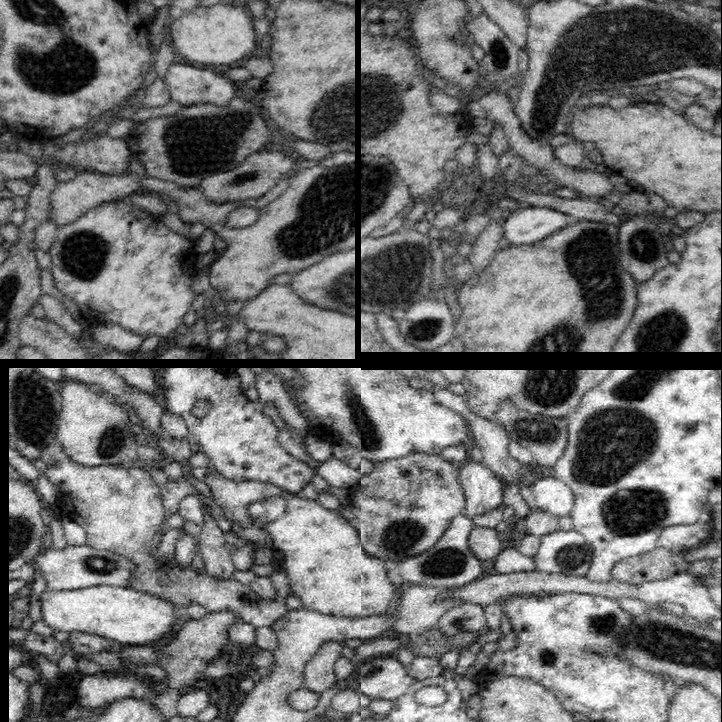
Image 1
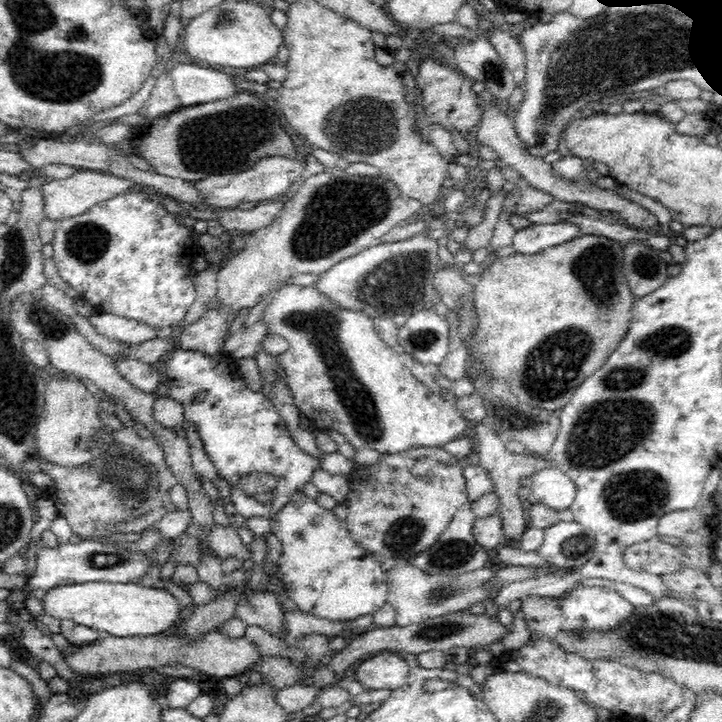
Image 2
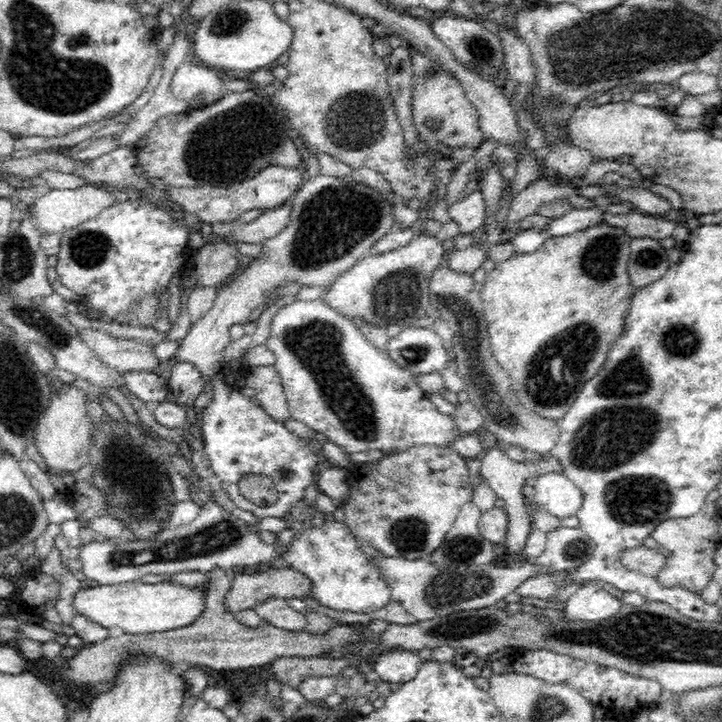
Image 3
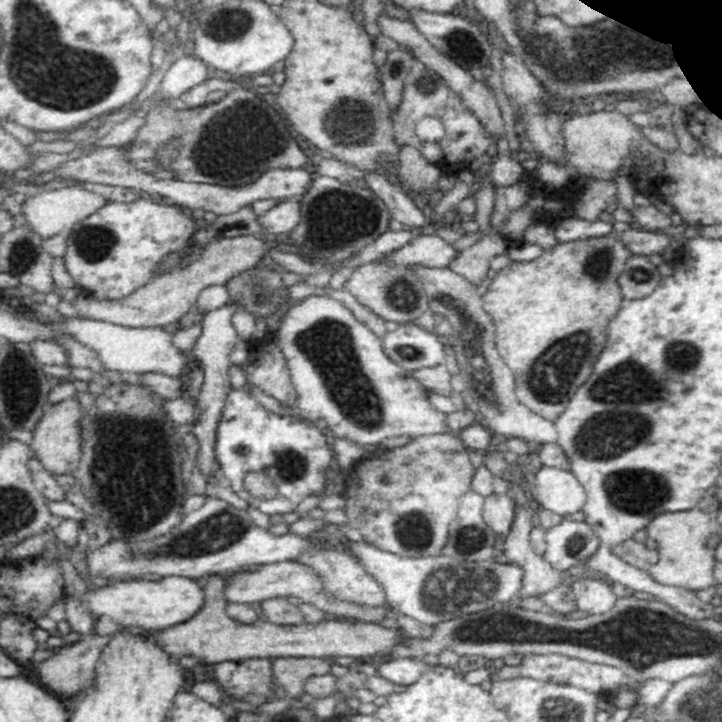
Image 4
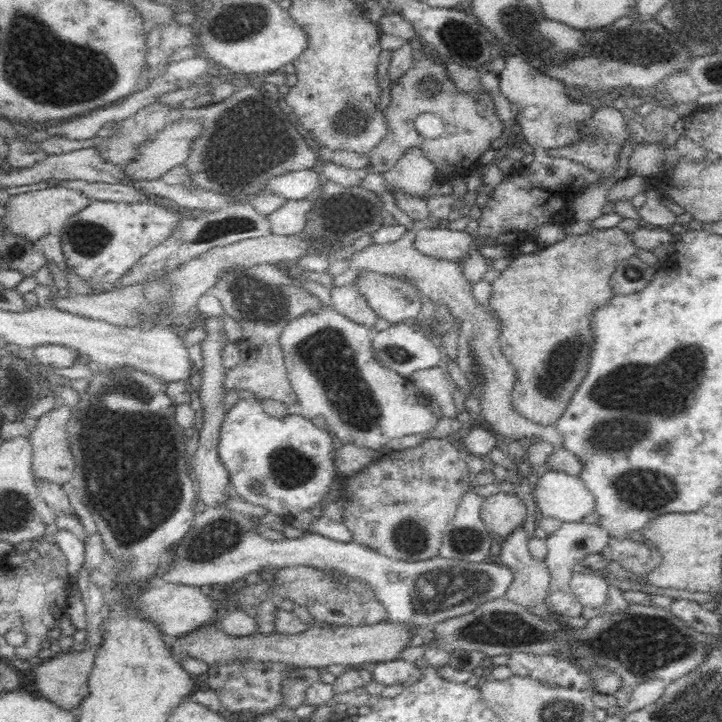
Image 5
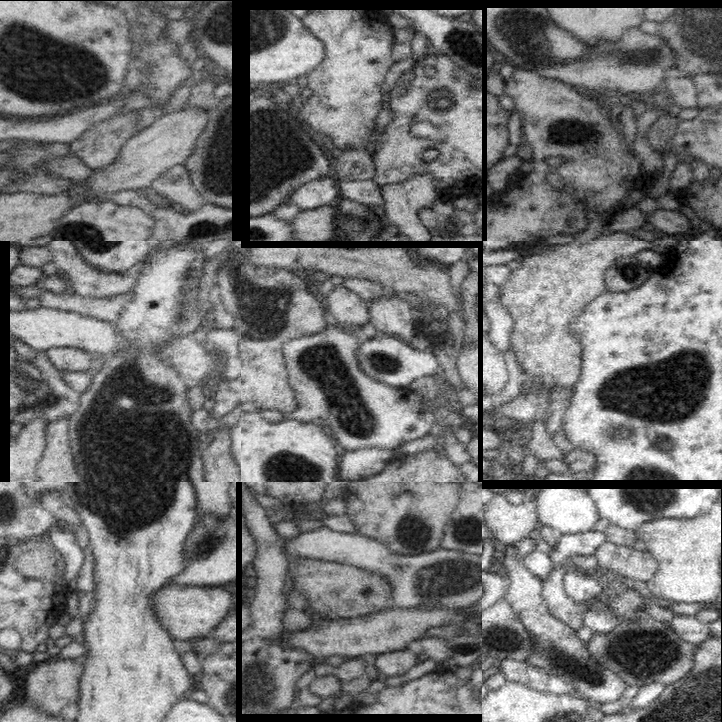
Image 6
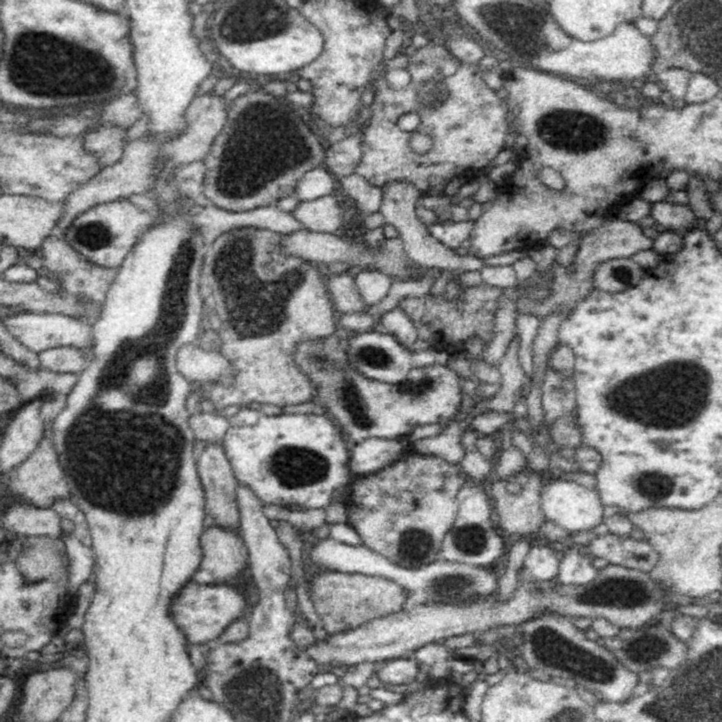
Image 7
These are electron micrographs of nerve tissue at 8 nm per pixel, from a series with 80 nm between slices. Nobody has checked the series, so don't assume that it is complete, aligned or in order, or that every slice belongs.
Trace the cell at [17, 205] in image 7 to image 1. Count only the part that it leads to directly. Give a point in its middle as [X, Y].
[71, 201]

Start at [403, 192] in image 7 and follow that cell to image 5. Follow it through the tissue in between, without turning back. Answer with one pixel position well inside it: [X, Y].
[414, 174]

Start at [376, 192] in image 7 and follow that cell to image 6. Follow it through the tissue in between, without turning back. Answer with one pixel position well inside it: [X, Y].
[366, 192]

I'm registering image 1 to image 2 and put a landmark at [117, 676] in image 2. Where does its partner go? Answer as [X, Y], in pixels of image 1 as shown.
[126, 682]

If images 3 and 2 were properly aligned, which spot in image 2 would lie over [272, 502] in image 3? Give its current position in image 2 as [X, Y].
[273, 505]

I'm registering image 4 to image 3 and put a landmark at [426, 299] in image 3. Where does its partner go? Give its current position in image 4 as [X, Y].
[429, 298]

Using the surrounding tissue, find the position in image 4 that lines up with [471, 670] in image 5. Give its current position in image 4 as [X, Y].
[480, 671]

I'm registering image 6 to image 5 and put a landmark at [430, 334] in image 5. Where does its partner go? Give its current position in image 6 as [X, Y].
[427, 341]

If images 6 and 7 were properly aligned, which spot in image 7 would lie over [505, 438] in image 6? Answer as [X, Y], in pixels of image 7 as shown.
[504, 440]

